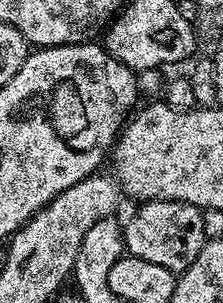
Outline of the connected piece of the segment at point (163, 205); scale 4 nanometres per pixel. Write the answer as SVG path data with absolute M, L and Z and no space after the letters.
M145 200L126 224L126 248L146 262L155 262L157 266L166 266L166 270L177 274L184 272L198 258L205 242L204 213L193 204L177 200Z

